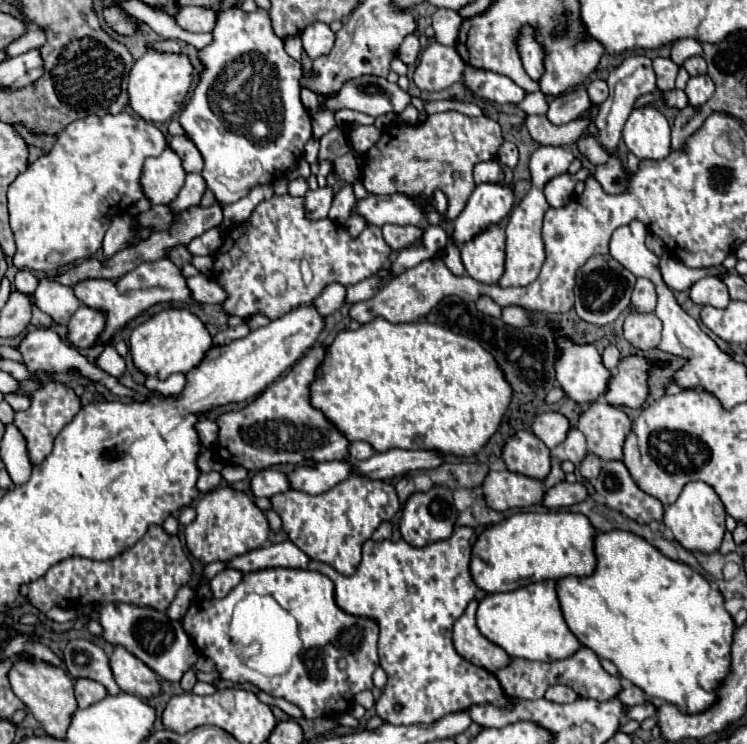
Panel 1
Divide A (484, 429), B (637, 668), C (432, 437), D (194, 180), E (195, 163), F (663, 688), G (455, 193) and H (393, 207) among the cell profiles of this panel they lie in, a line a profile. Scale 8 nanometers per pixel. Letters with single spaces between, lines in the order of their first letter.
A C
B F
D
E
G
H

